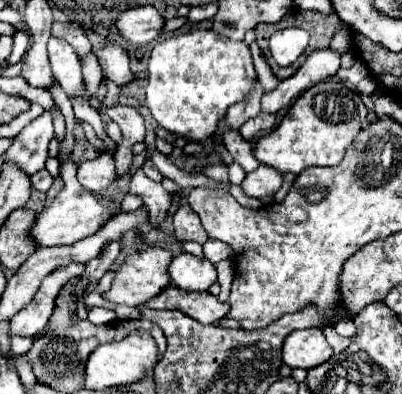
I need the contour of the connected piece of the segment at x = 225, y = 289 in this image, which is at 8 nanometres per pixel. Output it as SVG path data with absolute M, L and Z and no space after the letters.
M220 261L216 265L216 269L218 269L218 283L222 287L218 299L222 303L226 303L228 295L230 295L230 285L232 285L232 279L234 279L234 265L232 265L232 261Z

